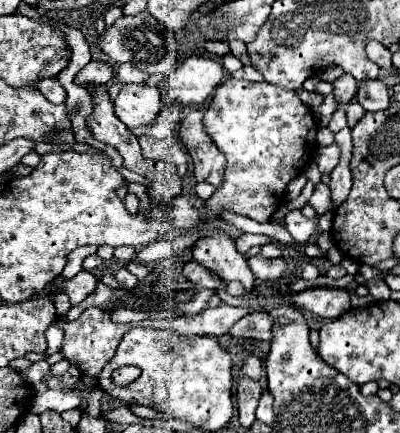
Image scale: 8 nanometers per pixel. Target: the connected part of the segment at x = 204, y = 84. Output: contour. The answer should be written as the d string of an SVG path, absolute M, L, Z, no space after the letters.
M204 55L186 57L166 78L169 101L184 105L202 105L222 83L224 67L220 61Z

